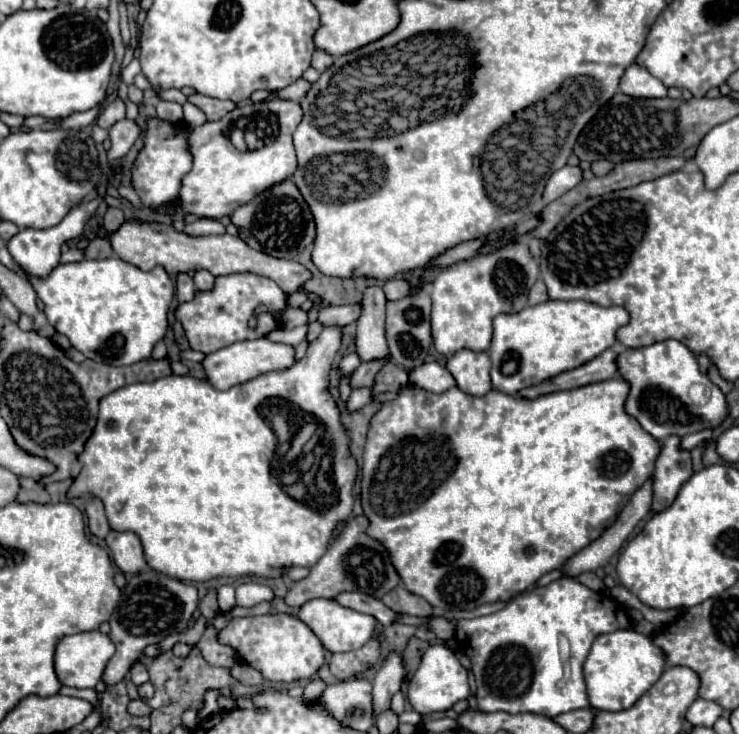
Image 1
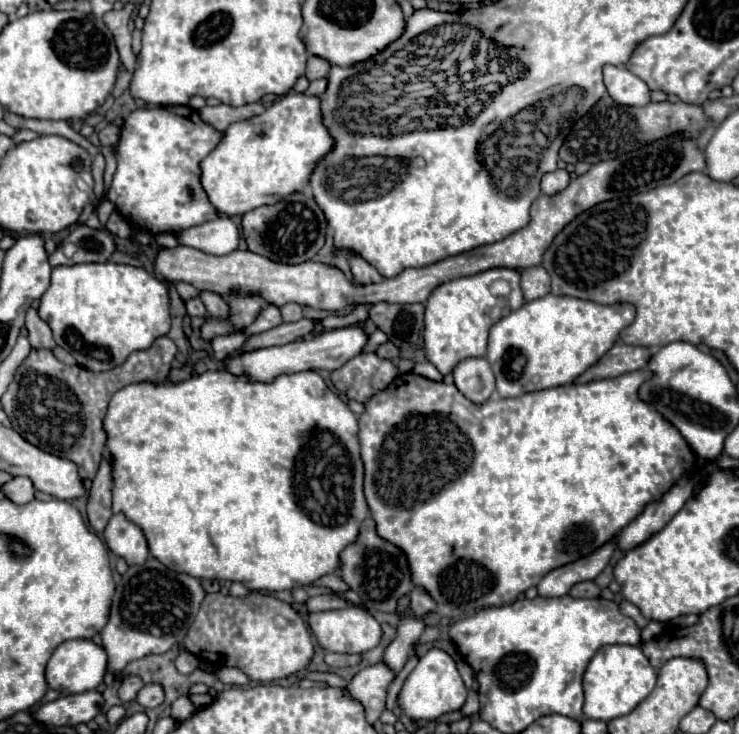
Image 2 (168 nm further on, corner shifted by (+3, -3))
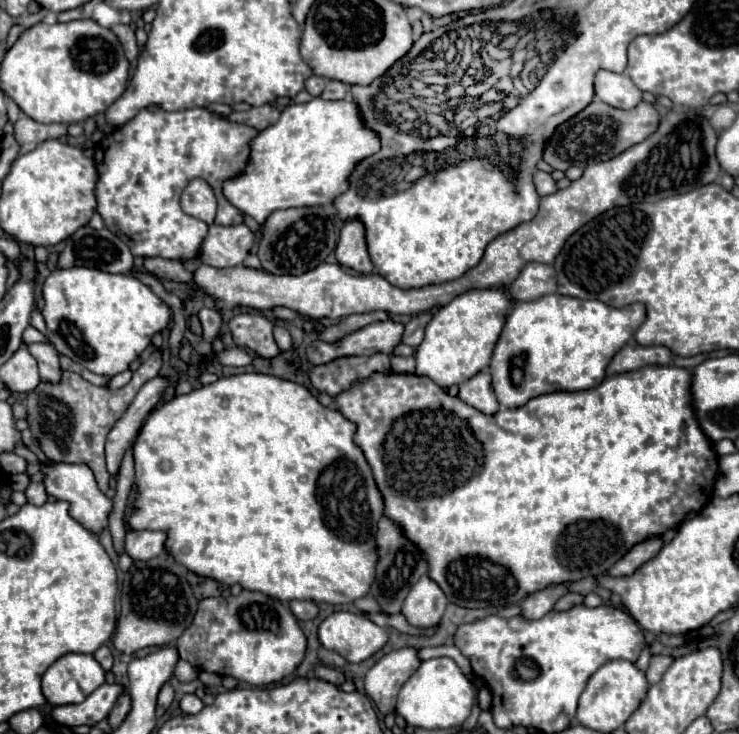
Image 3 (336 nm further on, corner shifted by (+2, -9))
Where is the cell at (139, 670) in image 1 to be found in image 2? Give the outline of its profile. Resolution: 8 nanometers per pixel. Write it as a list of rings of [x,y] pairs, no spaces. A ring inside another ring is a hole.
[[[128,676],[128,678],[124,678],[122,684],[120,684],[120,690],[118,690],[120,700],[124,700],[124,702],[134,700],[136,694],[138,694],[138,690],[140,690],[142,686],[144,686],[144,682],[142,682],[140,676]]]

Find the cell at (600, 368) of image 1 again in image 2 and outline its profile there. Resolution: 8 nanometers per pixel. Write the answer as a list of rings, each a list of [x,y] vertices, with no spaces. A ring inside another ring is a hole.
[[[616,342],[614,348],[610,348],[594,366],[590,366],[584,374],[576,378],[578,384],[602,380],[602,378],[614,378],[626,372],[642,370],[646,368],[650,348],[640,348],[640,346],[628,346],[622,342]]]

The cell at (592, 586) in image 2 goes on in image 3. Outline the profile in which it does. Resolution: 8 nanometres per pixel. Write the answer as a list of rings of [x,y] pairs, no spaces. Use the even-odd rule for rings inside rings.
[[[565,594],[565,596],[561,596],[561,598],[555,602],[553,610],[563,612],[563,610],[569,610],[569,608],[581,604],[581,602],[583,602],[583,596],[581,596],[581,594]]]

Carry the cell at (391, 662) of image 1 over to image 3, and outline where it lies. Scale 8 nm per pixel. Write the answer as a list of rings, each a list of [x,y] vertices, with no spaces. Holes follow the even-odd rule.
[[[423,574],[415,582],[403,602],[403,614],[411,626],[435,626],[439,624],[447,608],[447,596],[429,574]]]

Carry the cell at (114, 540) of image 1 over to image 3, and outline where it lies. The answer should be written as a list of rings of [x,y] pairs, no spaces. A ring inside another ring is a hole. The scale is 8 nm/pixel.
[[[133,530],[127,532],[125,548],[133,560],[149,560],[163,554],[167,542],[167,532],[151,532],[151,530]]]

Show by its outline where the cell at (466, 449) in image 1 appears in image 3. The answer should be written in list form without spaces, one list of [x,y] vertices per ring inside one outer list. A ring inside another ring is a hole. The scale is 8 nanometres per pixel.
[[[645,366],[641,370],[607,376],[591,390],[543,394],[529,400],[521,408],[501,408],[493,416],[481,414],[459,398],[449,396],[427,376],[397,372],[373,372],[369,378],[355,380],[347,390],[335,396],[333,404],[345,418],[357,424],[355,442],[373,468],[375,482],[385,498],[385,516],[393,518],[401,530],[405,530],[405,534],[409,534],[409,538],[413,538],[413,542],[425,550],[425,558],[429,558],[429,576],[445,590],[451,602],[465,608],[503,608],[517,604],[527,594],[539,592],[547,586],[605,574],[635,544],[653,536],[661,536],[669,528],[681,526],[691,510],[699,512],[711,500],[713,486],[719,478],[719,456],[715,454],[715,446],[695,418],[691,372],[677,366]]]

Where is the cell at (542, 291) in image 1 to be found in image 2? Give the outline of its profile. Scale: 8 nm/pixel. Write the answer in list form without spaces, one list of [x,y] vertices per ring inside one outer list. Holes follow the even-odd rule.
[[[542,266],[522,270],[522,282],[520,284],[522,284],[522,292],[524,292],[526,302],[532,302],[532,300],[546,296],[550,292],[548,272],[544,272]]]

